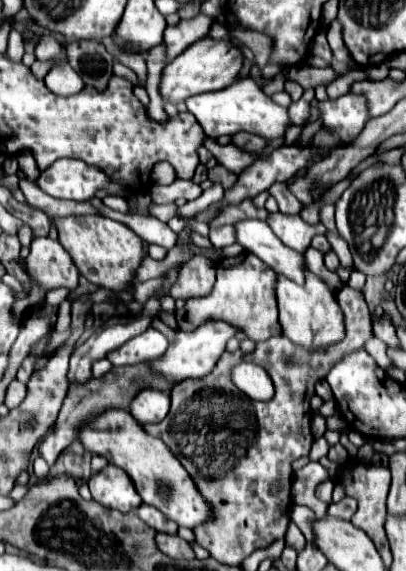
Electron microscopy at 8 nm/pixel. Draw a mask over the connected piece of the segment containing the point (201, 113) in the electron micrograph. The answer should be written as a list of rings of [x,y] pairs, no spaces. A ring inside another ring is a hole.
[[[251,77],[239,79],[233,85],[229,85],[227,89],[223,89],[223,91],[195,95],[195,97],[187,99],[185,105],[187,105],[189,113],[195,115],[195,119],[203,127],[205,135],[211,137],[211,139],[221,137],[221,135],[233,135],[233,133],[239,133],[239,131],[247,131],[247,133],[259,135],[267,143],[271,143],[275,139],[285,137],[285,131],[291,127],[289,109],[275,105],[263,93],[263,89],[255,83],[255,79],[251,79]]]

